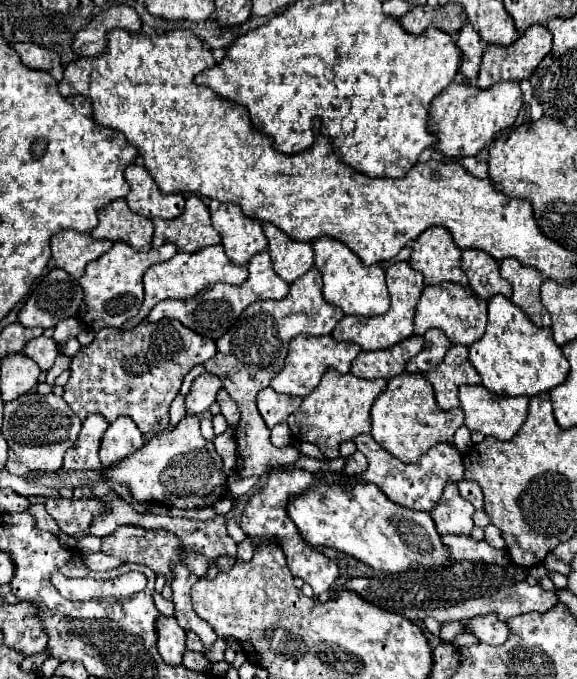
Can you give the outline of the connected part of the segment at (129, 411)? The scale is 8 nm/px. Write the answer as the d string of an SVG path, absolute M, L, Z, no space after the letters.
M160 319L158 323L142 321L132 331L102 329L100 333L96 333L94 341L88 347L82 347L72 357L70 379L64 385L62 397L82 421L92 413L102 415L106 421L114 421L118 415L128 415L142 429L144 435L156 435L168 429L168 421L170 421L168 409L174 397L178 395L186 373L194 365L202 365L204 361L208 361L214 353L216 353L216 345L212 339L194 333L176 319Z

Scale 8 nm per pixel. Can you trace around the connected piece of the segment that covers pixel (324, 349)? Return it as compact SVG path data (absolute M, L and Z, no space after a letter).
M324 335L324 337L294 337L290 341L290 351L286 357L286 365L282 369L280 375L276 375L272 379L272 389L284 395L298 395L298 397L306 397L314 391L314 387L318 385L318 381L322 379L326 369L336 369L338 373L348 373L350 371L350 363L352 359L360 353L360 345L356 343L340 343L336 341L332 335Z

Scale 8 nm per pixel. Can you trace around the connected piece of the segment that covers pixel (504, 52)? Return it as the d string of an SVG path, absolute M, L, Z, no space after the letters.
M532 25L514 45L500 47L500 45L488 45L482 55L482 67L476 81L476 87L488 89L500 81L522 81L530 79L532 71L538 67L538 63L550 53L552 49L552 35L544 25Z

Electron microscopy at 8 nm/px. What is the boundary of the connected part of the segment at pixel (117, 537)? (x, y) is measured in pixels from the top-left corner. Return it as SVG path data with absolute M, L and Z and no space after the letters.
M120 527L116 533L102 537L102 553L146 565L154 573L162 573L170 583L170 567L178 561L180 547L172 533Z

